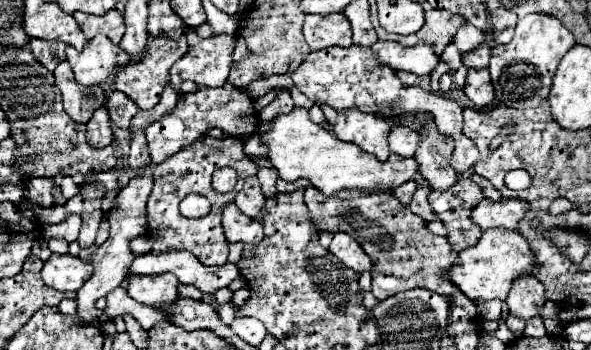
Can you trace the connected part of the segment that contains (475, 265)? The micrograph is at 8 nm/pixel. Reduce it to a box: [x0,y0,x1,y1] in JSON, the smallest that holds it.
[450,229,538,301]

